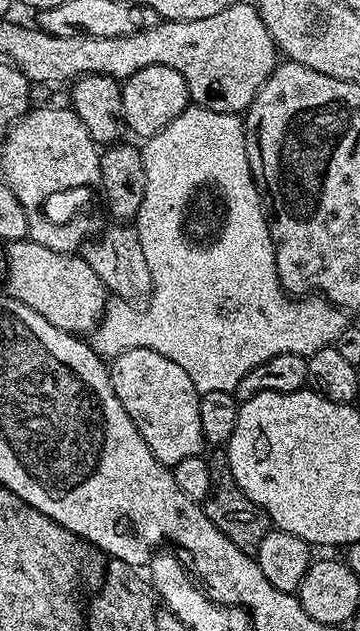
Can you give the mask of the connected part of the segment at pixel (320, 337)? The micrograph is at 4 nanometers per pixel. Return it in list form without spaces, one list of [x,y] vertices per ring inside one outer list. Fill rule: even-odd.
[[[191,104],[164,131],[160,131],[155,137],[149,138],[141,146],[142,158],[144,159],[144,203],[140,203],[140,211],[136,218],[136,228],[140,247],[144,247],[144,259],[148,259],[148,271],[152,271],[152,283],[154,291],[148,298],[146,313],[137,313],[131,302],[114,299],[107,304],[101,322],[95,326],[89,334],[88,341],[95,353],[103,359],[113,359],[124,351],[133,349],[151,349],[184,367],[188,371],[188,379],[197,387],[199,394],[208,391],[224,391],[233,393],[236,383],[252,371],[252,367],[260,367],[264,359],[272,359],[272,355],[284,355],[285,353],[298,353],[307,358],[311,353],[327,348],[334,343],[340,330],[343,328],[343,314],[335,306],[325,299],[310,295],[305,299],[295,299],[282,288],[276,263],[274,262],[274,244],[270,241],[270,227],[266,210],[258,196],[258,189],[254,185],[254,178],[250,175],[250,164],[246,158],[246,127],[243,118],[237,113],[221,113],[220,111],[208,111],[199,105]],[[164,249],[172,249],[172,257],[164,253]]]

